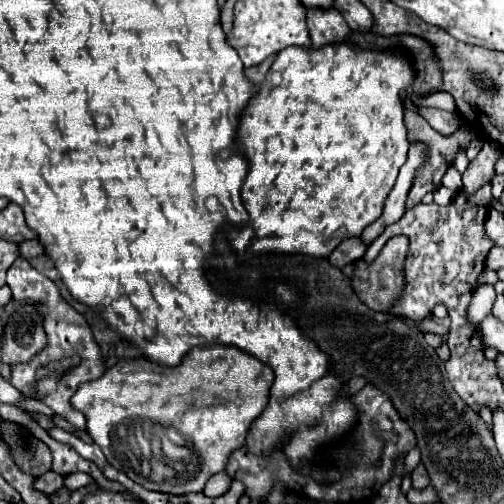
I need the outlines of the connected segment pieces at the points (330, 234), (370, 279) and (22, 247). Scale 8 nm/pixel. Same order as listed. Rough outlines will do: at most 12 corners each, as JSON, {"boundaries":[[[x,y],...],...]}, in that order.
{"boundaries":[[[289,46],[245,108],[238,262],[325,258],[409,150],[405,52]],[[407,236],[387,240],[351,276],[371,310],[389,312],[405,288]],[[37,240],[19,244],[23,258],[33,258],[43,254],[43,246]]]}

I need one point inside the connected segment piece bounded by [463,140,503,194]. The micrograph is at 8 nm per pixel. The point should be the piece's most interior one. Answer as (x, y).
(481, 170)

